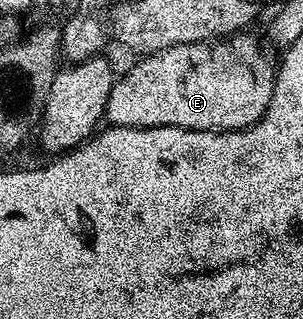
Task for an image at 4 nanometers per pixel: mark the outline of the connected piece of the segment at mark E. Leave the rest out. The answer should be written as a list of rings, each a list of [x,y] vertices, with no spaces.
[[[236,33],[230,37],[224,37],[218,41],[205,43],[190,43],[189,45],[177,45],[164,51],[158,51],[155,55],[144,55],[128,69],[124,75],[116,78],[113,89],[109,93],[109,101],[105,112],[105,119],[113,127],[184,127],[194,131],[243,131],[246,127],[252,127],[259,122],[259,118],[267,111],[269,101],[275,92],[276,64],[259,48],[257,40],[251,33]]]

